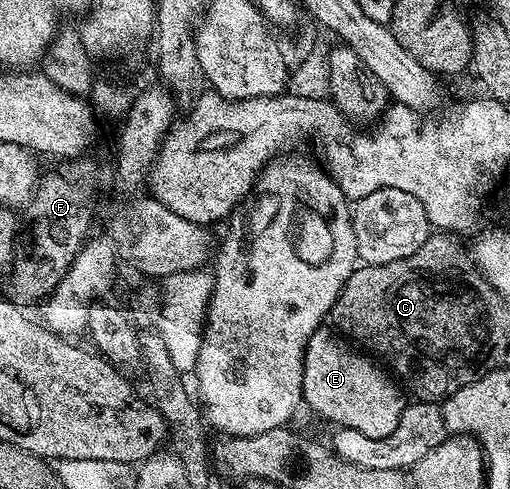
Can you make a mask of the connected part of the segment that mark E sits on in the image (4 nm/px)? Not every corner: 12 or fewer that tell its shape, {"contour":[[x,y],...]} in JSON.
{"contour":[[330,327],[303,357],[304,403],[371,439],[394,431],[404,391]]}

